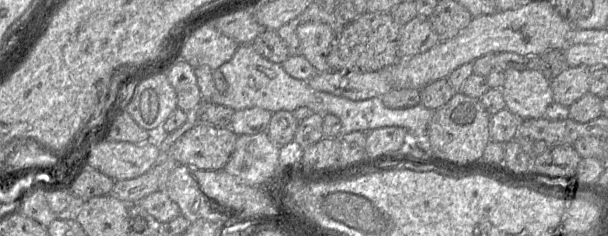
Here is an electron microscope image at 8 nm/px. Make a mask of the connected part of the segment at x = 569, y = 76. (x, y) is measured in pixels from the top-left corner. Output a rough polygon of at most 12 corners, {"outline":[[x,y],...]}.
{"outline":[[567,66],[551,80],[553,101],[570,107],[590,90],[592,69]]}

